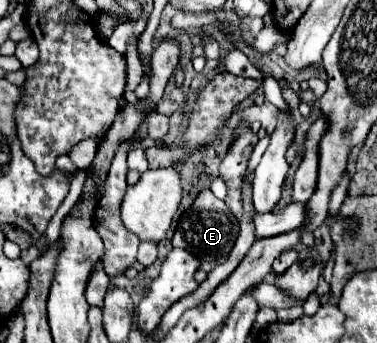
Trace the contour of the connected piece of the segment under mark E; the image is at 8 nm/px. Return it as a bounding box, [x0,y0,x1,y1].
[170,189,240,261]

